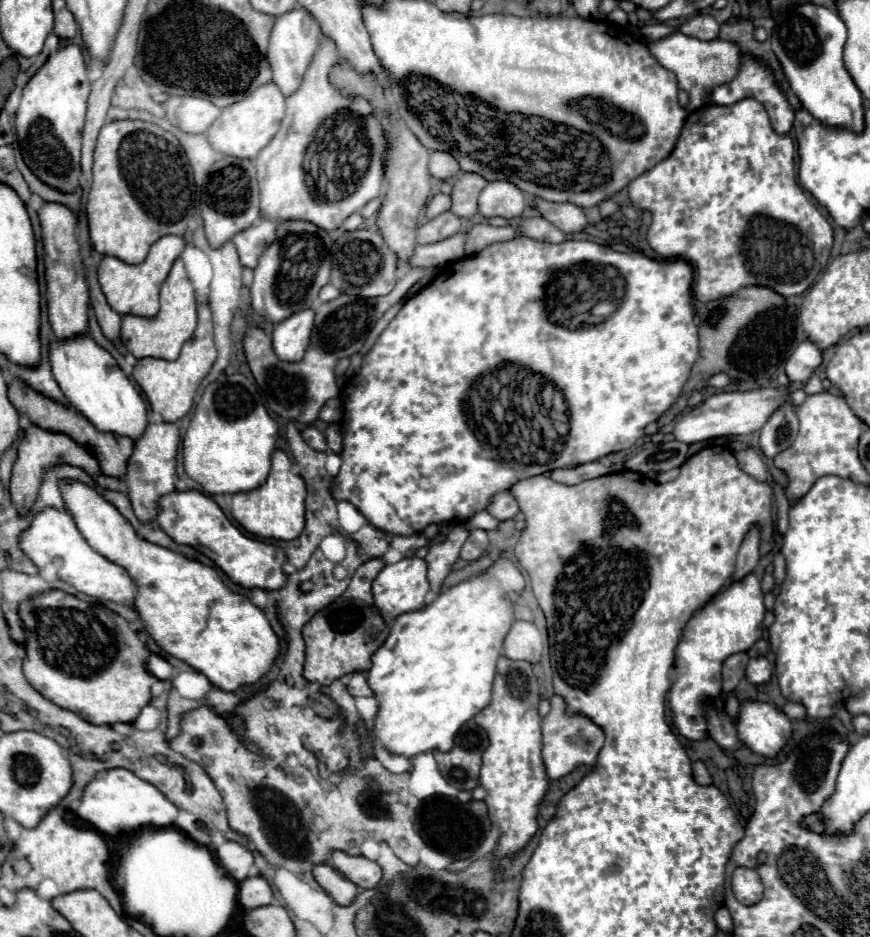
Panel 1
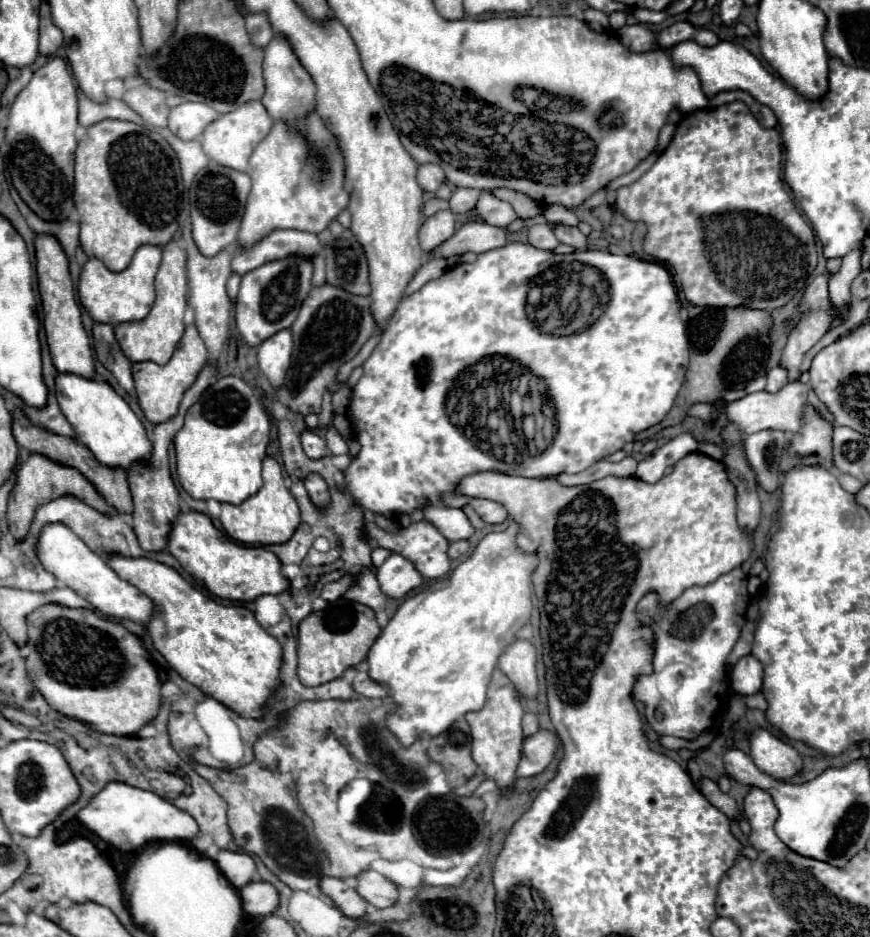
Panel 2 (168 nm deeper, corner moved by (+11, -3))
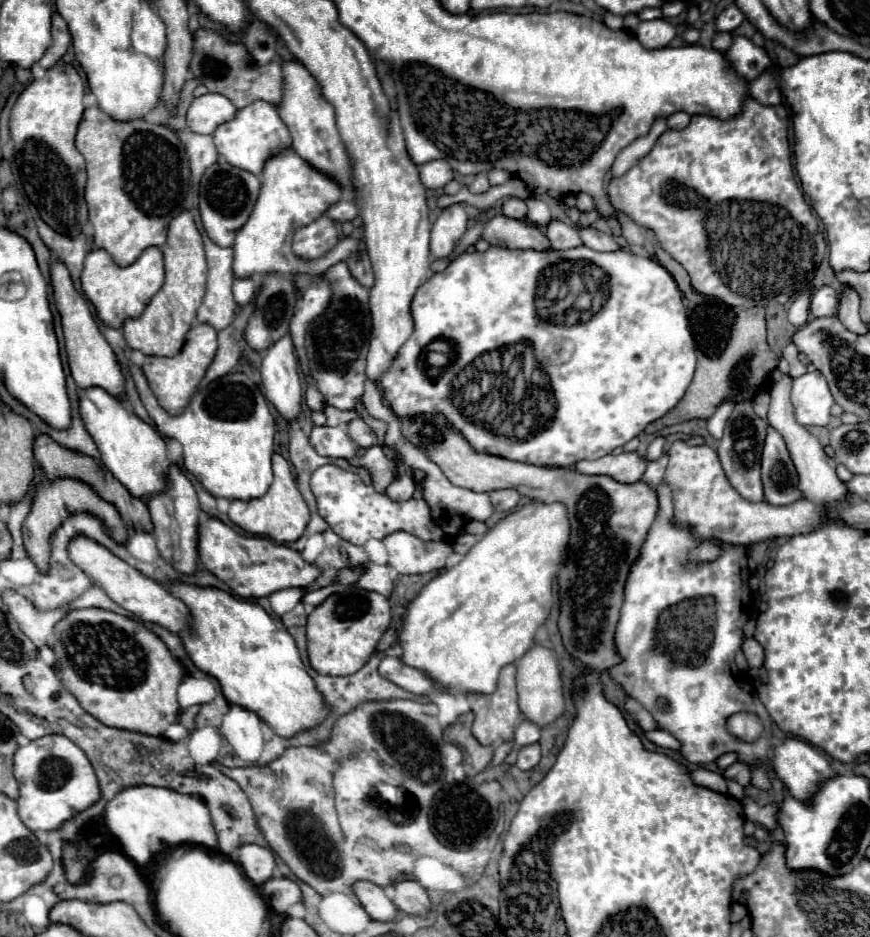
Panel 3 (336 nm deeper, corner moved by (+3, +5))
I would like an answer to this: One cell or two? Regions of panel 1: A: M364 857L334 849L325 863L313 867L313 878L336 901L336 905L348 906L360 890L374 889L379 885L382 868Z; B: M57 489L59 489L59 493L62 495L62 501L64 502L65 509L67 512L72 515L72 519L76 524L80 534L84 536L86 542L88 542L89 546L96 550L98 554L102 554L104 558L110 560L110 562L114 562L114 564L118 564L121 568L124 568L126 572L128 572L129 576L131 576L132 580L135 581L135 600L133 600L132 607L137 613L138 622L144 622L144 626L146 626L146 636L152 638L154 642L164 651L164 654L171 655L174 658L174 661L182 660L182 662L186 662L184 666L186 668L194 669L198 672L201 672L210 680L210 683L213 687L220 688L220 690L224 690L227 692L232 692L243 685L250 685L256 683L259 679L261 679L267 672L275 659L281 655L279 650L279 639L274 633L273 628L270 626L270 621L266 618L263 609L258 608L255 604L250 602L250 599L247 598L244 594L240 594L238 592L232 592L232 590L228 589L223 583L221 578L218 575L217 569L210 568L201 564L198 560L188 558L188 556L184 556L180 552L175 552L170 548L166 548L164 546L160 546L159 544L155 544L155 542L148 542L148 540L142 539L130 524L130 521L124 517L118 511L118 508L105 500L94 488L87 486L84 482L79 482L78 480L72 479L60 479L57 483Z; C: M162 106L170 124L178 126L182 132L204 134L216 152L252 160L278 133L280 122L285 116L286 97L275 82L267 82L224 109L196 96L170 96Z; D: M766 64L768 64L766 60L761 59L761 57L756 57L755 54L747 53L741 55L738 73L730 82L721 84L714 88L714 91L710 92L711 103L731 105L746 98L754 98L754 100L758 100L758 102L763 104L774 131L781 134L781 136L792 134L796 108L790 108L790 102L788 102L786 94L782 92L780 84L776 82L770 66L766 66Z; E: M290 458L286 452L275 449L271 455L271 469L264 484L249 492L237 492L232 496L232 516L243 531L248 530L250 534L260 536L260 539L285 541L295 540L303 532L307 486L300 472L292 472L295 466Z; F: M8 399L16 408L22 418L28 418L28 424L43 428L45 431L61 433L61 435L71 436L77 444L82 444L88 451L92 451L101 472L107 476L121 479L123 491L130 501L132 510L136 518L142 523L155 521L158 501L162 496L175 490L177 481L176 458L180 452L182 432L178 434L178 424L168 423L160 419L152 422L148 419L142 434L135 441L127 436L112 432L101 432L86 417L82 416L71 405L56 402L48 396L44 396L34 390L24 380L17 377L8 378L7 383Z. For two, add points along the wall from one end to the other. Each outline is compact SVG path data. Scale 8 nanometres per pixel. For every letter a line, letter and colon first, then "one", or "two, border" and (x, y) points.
A: two, border (325, 862), (341, 871), (359, 890)
B: one
C: two, border (221, 109), (213, 122), (201, 133)
D: one
E: one
F: two, border (134, 441), (127, 460), (121, 479)

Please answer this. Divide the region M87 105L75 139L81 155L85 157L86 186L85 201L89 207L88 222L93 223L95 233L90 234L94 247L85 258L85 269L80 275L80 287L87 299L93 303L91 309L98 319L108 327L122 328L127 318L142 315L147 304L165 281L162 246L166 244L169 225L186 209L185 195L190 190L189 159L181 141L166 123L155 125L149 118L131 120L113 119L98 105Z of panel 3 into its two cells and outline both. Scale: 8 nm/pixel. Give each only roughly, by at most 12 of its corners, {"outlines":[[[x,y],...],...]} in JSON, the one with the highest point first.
{"outlines":[[[87,105],[94,247],[117,265],[166,244],[189,159],[166,123]],[[93,247],[80,287],[108,327],[142,315],[165,281],[162,248],[127,267]]]}

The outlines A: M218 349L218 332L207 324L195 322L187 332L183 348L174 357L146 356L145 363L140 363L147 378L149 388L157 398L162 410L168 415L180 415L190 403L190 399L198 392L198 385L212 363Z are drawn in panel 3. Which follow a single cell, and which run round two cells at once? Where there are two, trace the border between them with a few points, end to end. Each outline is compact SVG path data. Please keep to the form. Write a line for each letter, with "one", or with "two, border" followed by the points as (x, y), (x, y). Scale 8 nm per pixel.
A: one

